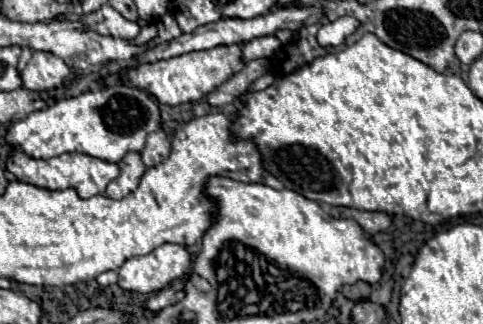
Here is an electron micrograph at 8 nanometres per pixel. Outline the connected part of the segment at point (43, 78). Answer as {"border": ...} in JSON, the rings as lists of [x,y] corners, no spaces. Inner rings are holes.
{"border":[[[34,52],[28,66],[22,72],[24,88],[42,92],[60,86],[70,76],[70,68],[62,62],[62,58],[50,52]]]}

